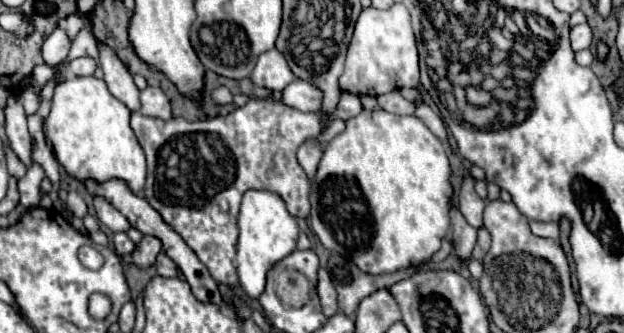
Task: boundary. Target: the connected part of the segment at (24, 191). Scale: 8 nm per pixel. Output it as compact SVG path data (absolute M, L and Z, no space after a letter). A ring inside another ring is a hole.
M33 162L29 168L27 168L27 174L25 178L19 180L19 194L21 194L21 206L23 208L33 208L33 206L39 206L39 192L41 192L41 180L45 178L45 172L43 168Z

